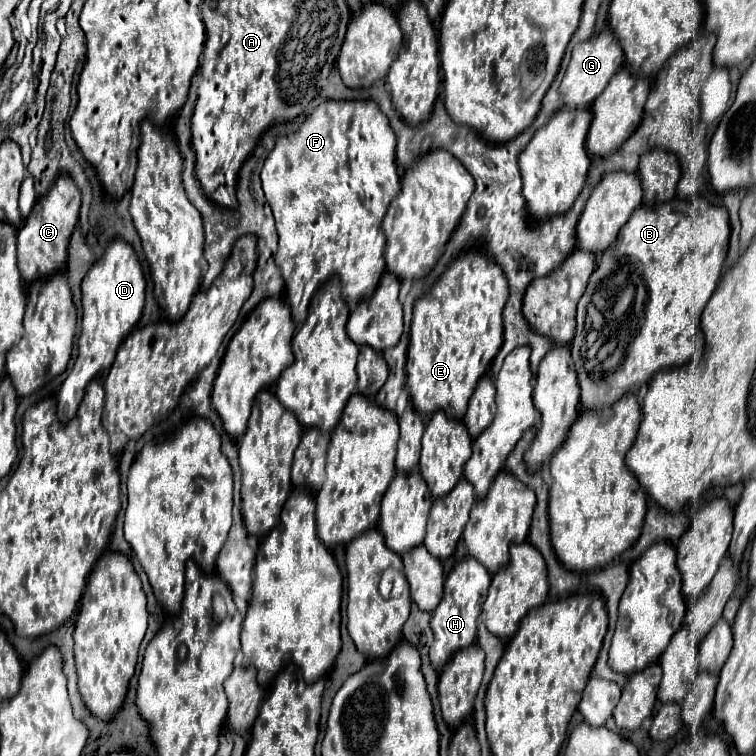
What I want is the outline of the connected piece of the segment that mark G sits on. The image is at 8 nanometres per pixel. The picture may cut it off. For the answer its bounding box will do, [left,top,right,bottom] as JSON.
[561,29,623,107]

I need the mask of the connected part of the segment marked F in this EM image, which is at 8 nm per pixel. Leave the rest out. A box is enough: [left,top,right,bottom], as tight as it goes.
[261,101,399,325]

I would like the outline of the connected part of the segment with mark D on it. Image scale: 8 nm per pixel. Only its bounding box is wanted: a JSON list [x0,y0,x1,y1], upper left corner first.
[57,239,145,421]

